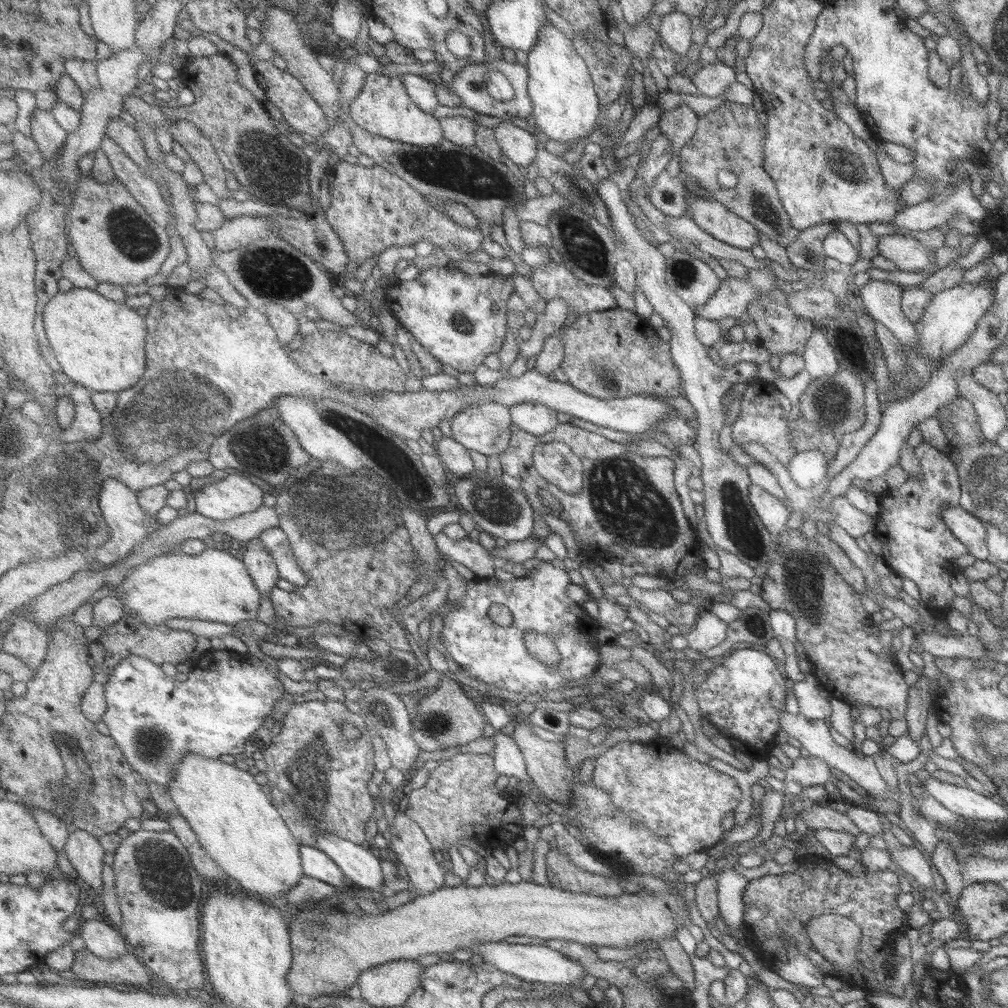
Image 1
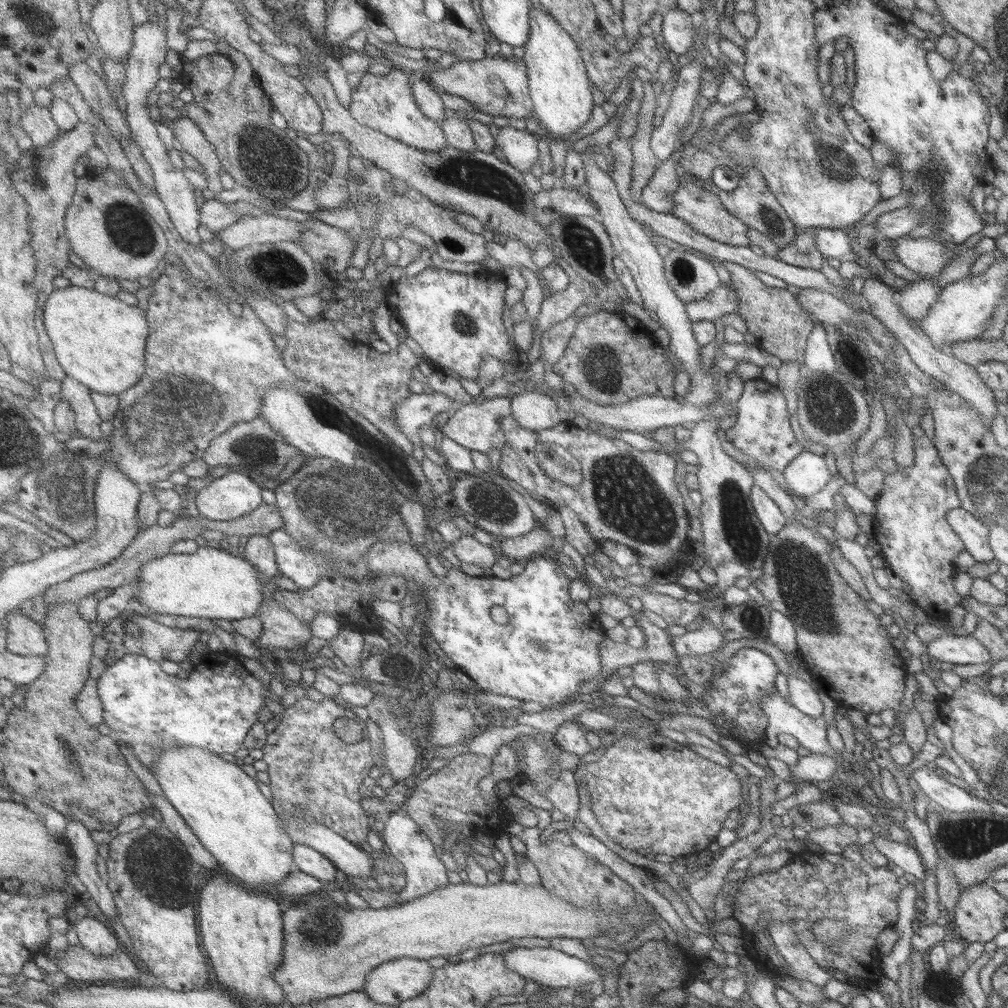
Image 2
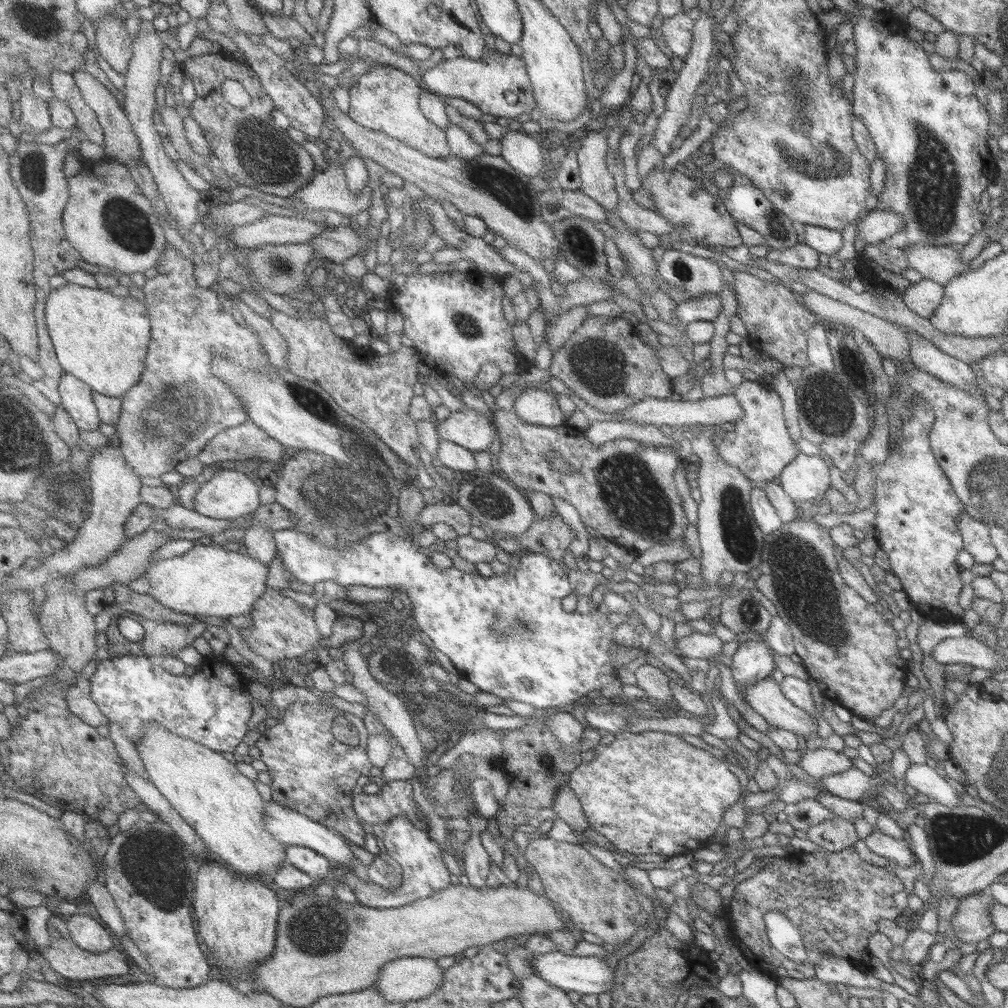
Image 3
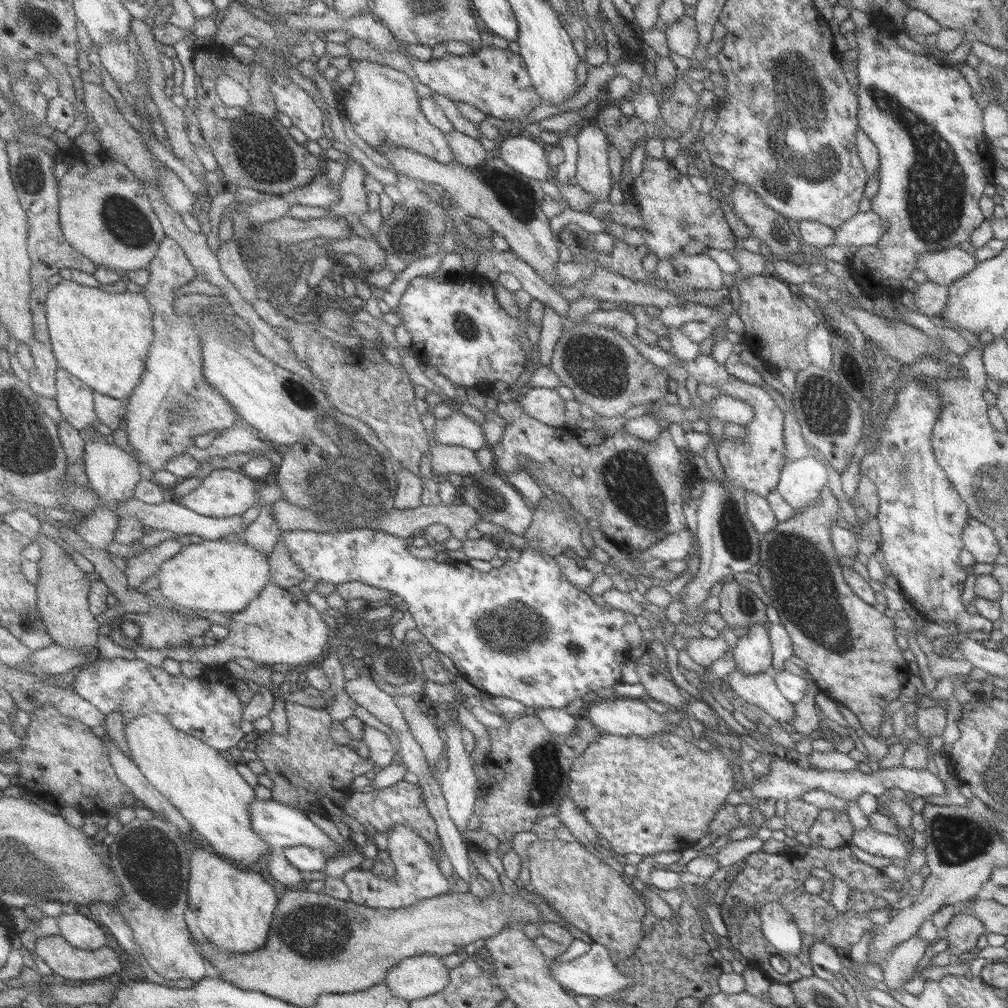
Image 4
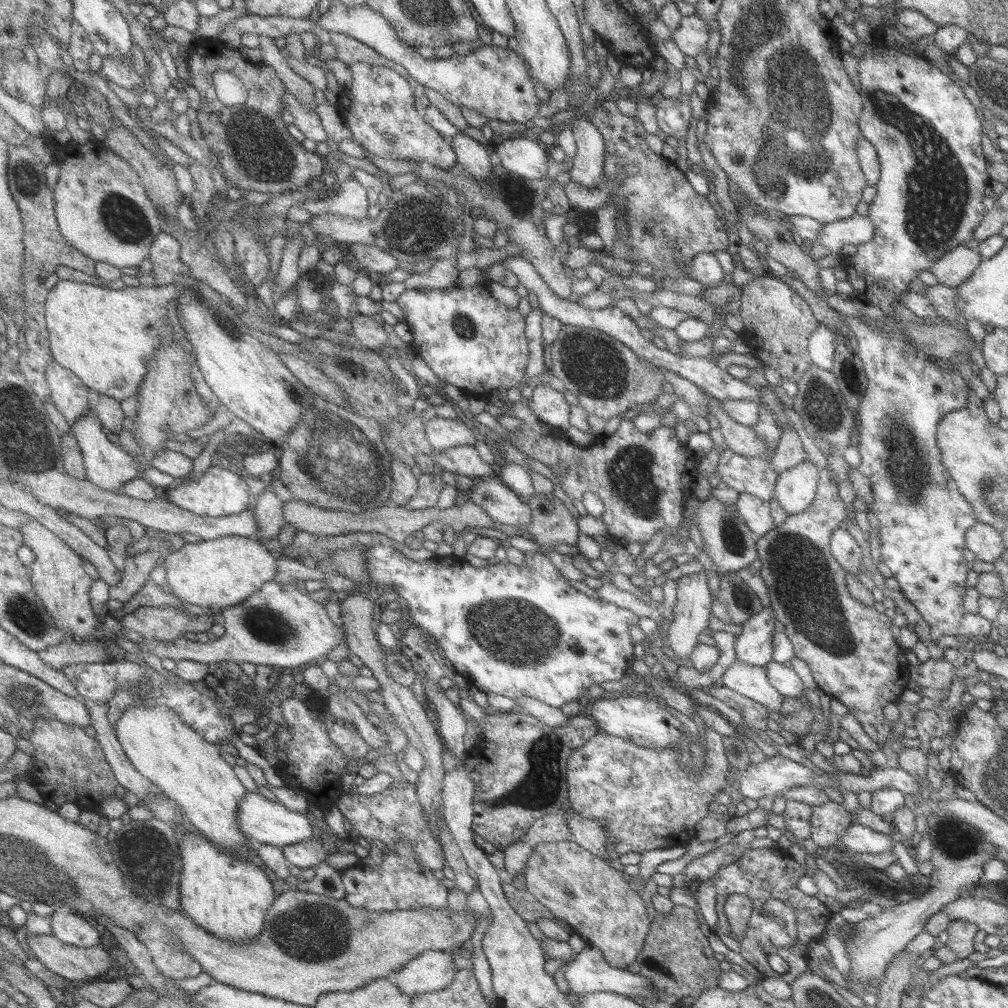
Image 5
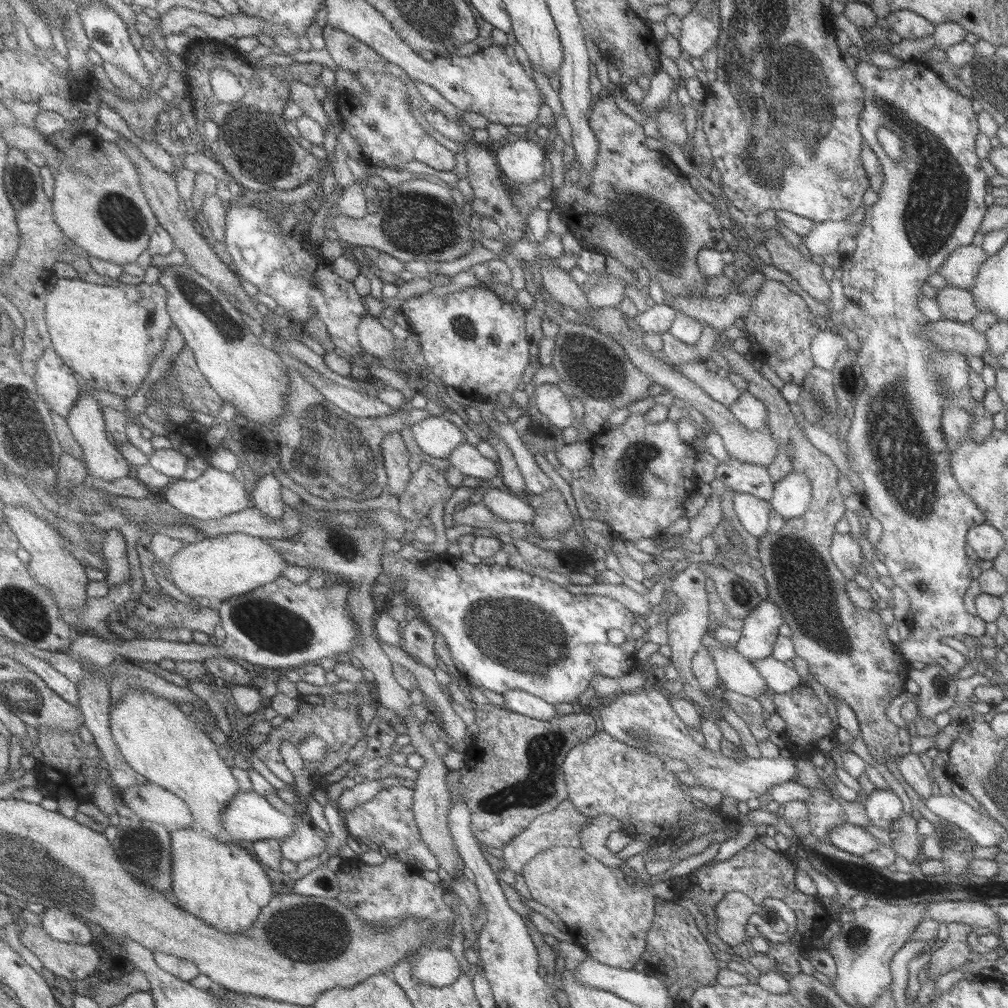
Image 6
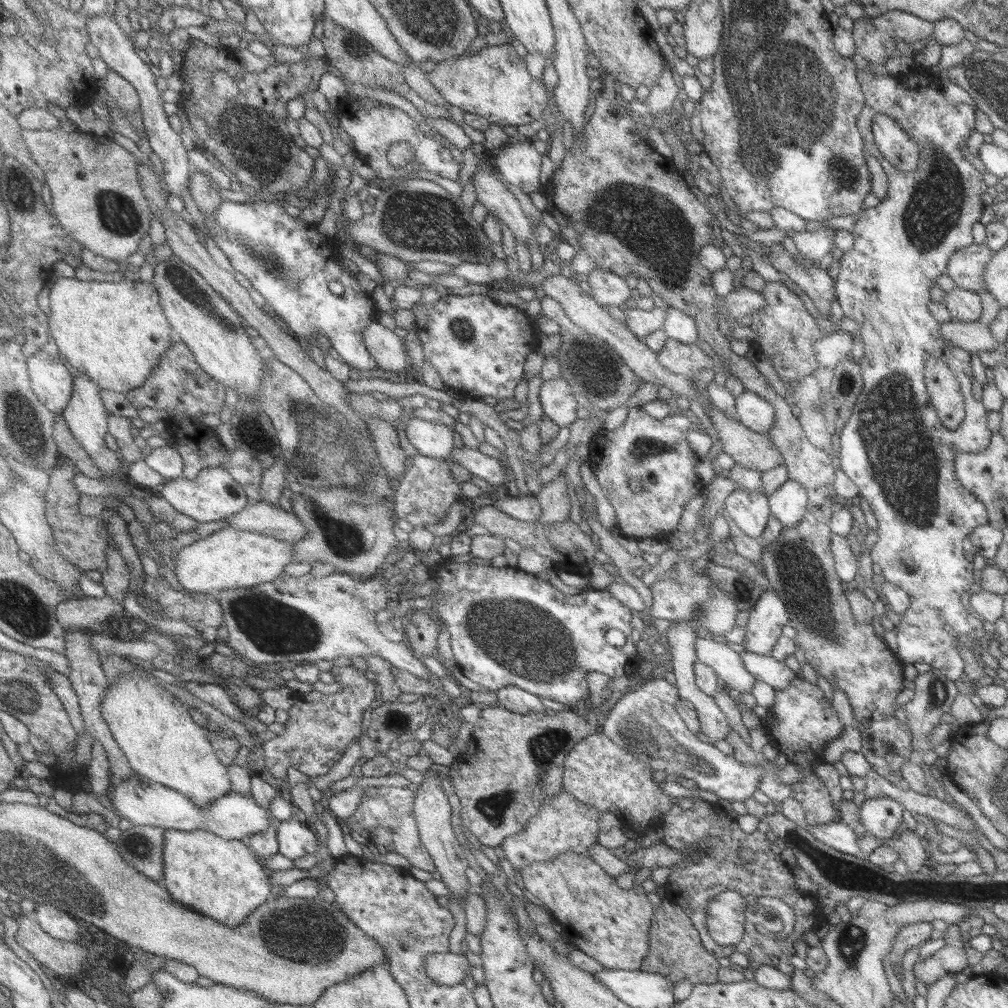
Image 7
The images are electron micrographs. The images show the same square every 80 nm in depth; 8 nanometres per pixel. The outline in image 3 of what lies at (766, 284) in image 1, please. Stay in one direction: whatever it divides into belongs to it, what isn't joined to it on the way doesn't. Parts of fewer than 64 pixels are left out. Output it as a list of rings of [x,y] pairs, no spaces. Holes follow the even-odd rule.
[[[708,293],[697,299],[687,299],[676,305],[674,319],[687,325],[692,322],[711,323],[720,309],[720,296],[717,293]]]

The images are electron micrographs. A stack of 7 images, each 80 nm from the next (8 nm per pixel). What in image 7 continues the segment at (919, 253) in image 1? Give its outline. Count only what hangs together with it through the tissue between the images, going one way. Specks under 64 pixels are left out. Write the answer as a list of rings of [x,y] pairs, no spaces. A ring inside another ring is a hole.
[[[983,242],[965,246],[949,256],[945,275],[953,281],[956,288],[971,293],[983,292],[985,290],[983,270],[985,264],[991,260],[991,256],[993,253]]]

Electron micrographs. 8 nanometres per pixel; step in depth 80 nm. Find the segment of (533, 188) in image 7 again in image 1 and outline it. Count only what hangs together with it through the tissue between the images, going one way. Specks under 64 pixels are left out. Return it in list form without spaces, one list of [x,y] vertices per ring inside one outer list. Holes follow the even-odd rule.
[[[507,120],[501,121],[494,128],[494,133],[503,154],[514,164],[525,167],[533,164],[540,152],[537,142],[541,136],[536,136],[532,129],[519,128]]]

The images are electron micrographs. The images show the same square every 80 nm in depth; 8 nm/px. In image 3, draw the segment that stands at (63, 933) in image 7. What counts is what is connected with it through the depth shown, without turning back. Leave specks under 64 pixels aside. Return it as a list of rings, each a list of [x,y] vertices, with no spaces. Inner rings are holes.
[[[71,915],[66,917],[66,923],[69,927],[71,938],[81,947],[95,954],[109,952],[113,950],[116,939],[113,932],[105,928],[105,924],[99,924],[99,921],[87,915]]]

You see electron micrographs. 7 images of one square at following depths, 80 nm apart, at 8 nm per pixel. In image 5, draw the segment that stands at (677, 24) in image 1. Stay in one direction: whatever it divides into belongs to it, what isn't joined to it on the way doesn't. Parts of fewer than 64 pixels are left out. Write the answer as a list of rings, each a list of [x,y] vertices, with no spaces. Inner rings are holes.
[[[696,14],[682,16],[677,28],[669,35],[683,56],[695,57],[699,52],[704,52],[709,33],[715,27],[714,24],[703,22]]]

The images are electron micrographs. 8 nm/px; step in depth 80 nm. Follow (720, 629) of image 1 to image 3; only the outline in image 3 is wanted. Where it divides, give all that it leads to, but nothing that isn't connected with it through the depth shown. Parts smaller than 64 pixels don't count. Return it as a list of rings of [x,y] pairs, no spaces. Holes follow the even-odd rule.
[[[692,632],[674,641],[675,652],[687,658],[713,658],[721,651],[721,640],[714,634]]]

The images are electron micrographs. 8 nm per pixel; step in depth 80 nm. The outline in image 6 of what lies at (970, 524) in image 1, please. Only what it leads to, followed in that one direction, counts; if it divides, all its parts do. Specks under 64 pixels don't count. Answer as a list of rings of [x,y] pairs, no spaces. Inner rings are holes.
[[[985,523],[967,529],[966,545],[975,552],[979,560],[992,561],[1003,548],[1004,541],[998,530]]]

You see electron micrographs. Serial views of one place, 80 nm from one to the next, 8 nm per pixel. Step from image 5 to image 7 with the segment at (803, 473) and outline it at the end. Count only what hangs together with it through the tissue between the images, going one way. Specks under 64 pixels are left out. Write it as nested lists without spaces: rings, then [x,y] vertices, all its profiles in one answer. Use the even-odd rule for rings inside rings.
[[[789,480],[781,484],[766,499],[770,516],[776,518],[783,529],[795,526],[804,516],[807,508],[805,490],[797,482],[789,482]]]

